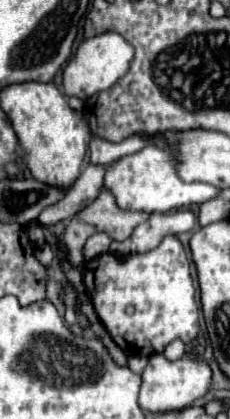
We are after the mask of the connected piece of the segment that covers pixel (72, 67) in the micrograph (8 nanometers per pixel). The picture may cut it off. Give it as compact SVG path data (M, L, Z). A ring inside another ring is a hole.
M108 31L102 35L90 37L76 49L76 53L70 57L70 61L66 63L66 67L62 71L64 93L68 97L88 99L94 93L112 87L128 71L130 61L132 61L132 45L124 41L124 37L120 37L118 33Z

